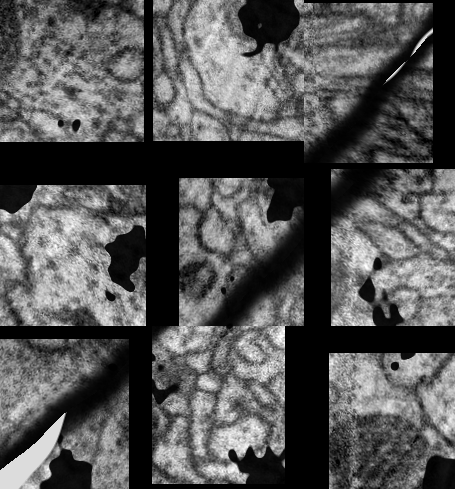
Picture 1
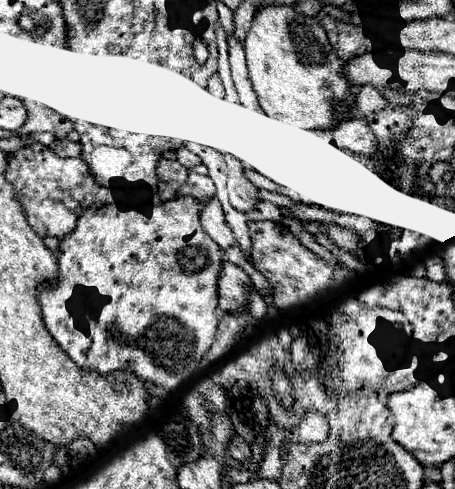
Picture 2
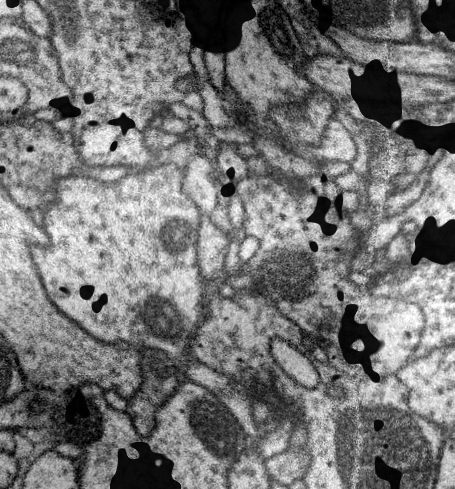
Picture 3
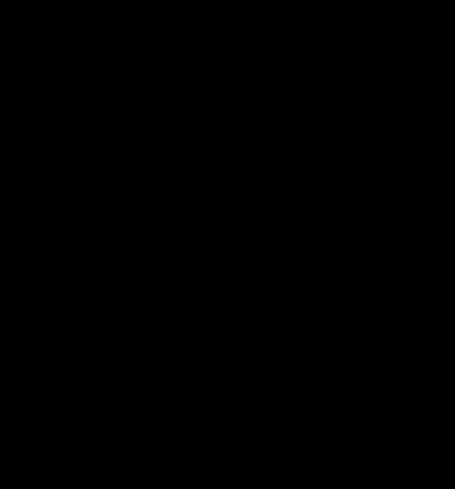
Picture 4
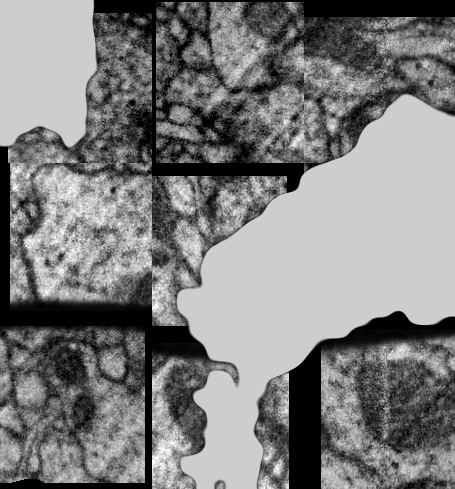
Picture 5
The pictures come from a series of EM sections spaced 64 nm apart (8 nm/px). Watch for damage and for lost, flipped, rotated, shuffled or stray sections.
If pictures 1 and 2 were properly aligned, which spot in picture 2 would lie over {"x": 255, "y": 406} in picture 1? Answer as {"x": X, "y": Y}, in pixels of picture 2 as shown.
{"x": 283, "y": 471}

